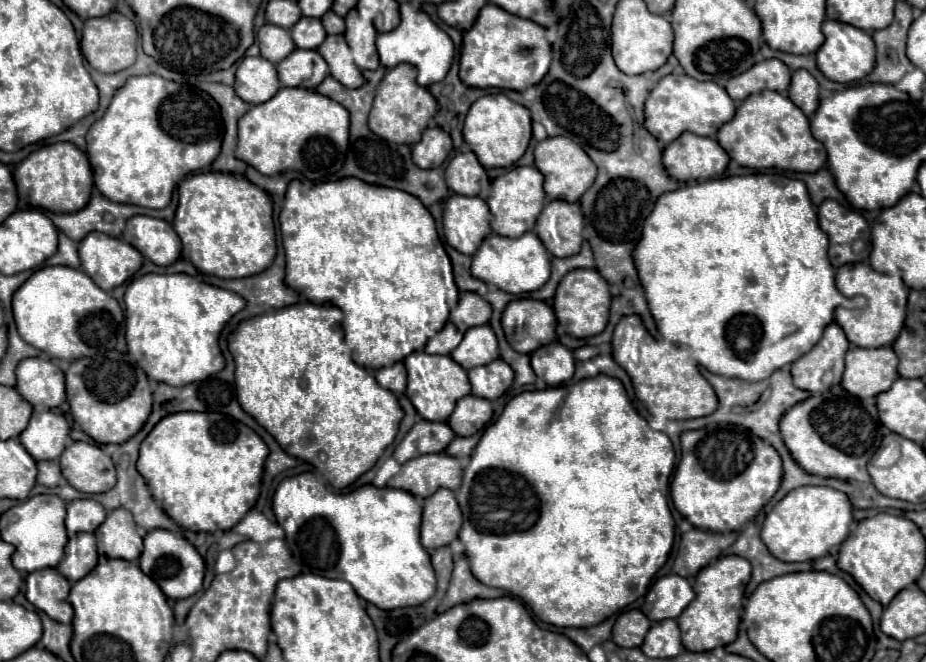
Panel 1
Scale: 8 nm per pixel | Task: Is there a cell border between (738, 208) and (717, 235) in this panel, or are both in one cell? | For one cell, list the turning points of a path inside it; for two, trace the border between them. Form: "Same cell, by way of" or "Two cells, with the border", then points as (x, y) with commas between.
Same cell, by way of (735, 228)

